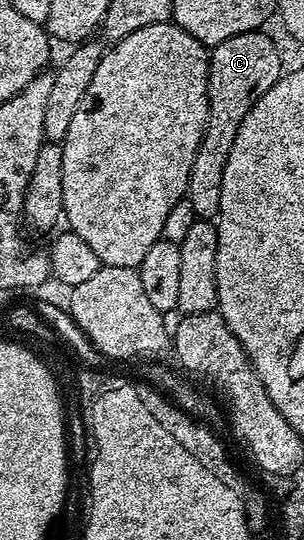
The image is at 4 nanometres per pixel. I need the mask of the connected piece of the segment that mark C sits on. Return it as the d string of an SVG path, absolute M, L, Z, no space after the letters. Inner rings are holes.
M262 29L250 30L241 36L229 36L217 44L209 54L207 67L207 127L197 156L193 160L193 172L185 197L193 204L196 219L218 219L221 208L221 180L225 180L225 163L233 149L233 140L237 140L237 128L241 120L249 116L249 108L277 84L284 73L283 58L275 47L275 42Z

